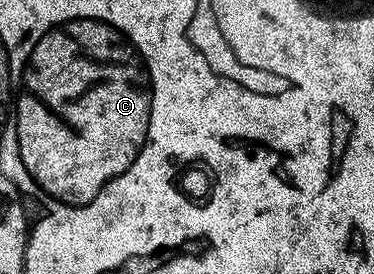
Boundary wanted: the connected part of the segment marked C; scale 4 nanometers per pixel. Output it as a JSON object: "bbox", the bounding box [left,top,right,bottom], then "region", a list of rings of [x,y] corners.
{"bbox":[16,18,152,206],"region":[[[75,18],[47,30],[37,40],[24,67],[23,81],[32,94],[16,95],[16,139],[29,179],[37,182],[47,197],[57,198],[69,206],[92,202],[111,178],[134,164],[148,135],[152,91],[140,55],[132,43],[107,22]]]}

